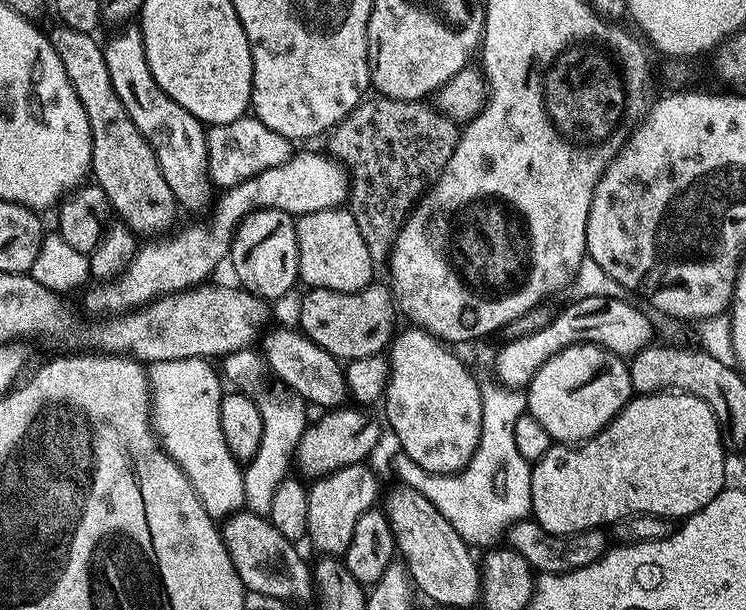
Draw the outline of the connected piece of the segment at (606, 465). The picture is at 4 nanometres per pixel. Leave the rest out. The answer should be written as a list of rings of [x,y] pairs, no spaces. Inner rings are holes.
[[[675,390],[636,394],[597,436],[578,444],[553,443],[542,458],[534,461],[530,478],[531,515],[539,531],[549,536],[603,529],[627,516],[687,518],[701,512],[725,487],[725,455],[724,440],[714,410],[710,410],[702,398]]]

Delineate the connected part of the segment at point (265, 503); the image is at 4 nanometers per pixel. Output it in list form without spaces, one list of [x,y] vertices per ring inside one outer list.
[[[246,347],[223,357],[222,372],[227,379],[229,376],[236,383],[233,385],[239,391],[256,403],[262,414],[262,446],[258,446],[258,454],[254,454],[254,458],[243,465],[242,471],[244,508],[267,518],[270,506],[274,503],[274,490],[278,490],[278,486],[289,475],[288,467],[294,464],[296,447],[299,446],[302,434],[310,423],[310,417],[306,401],[270,374],[270,369],[259,351],[252,351],[251,347]]]

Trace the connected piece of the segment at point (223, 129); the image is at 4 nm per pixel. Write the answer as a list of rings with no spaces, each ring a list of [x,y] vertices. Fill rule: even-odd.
[[[245,114],[234,122],[214,124],[207,129],[208,134],[208,179],[217,189],[227,190],[246,182],[246,178],[254,178],[254,174],[262,174],[262,170],[270,170],[273,166],[282,166],[294,155],[293,141],[282,138],[282,134],[270,130],[255,114]]]

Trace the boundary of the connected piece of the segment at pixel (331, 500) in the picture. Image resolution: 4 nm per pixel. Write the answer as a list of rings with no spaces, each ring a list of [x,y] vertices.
[[[367,463],[351,464],[338,468],[326,476],[313,479],[308,488],[310,511],[306,517],[308,523],[307,539],[320,554],[342,554],[350,546],[350,537],[354,535],[354,526],[358,518],[366,514],[377,503],[376,495],[380,484]]]

